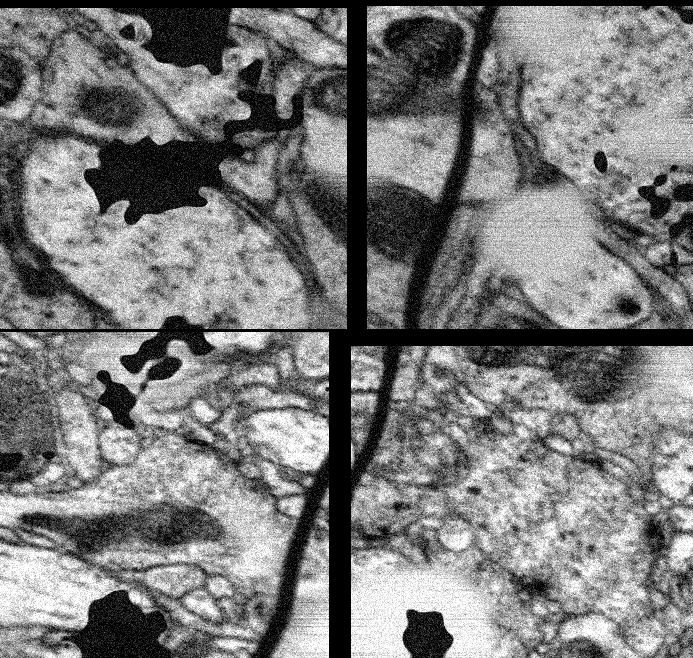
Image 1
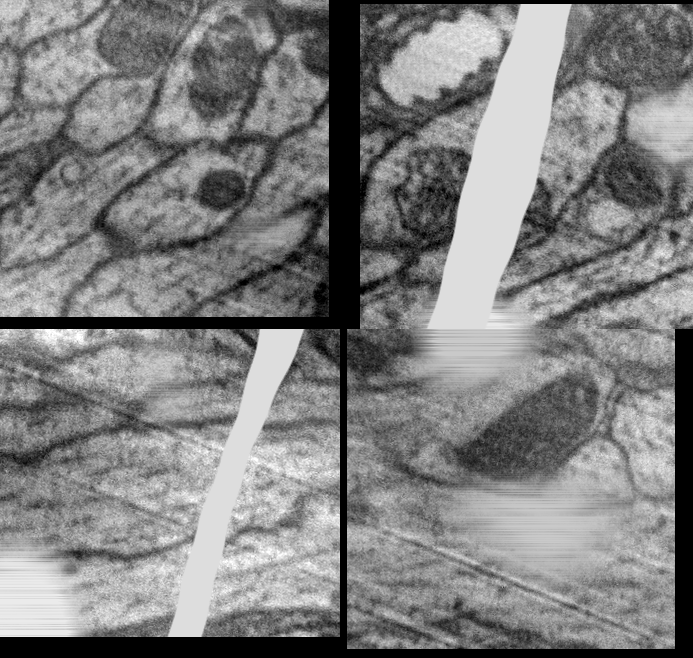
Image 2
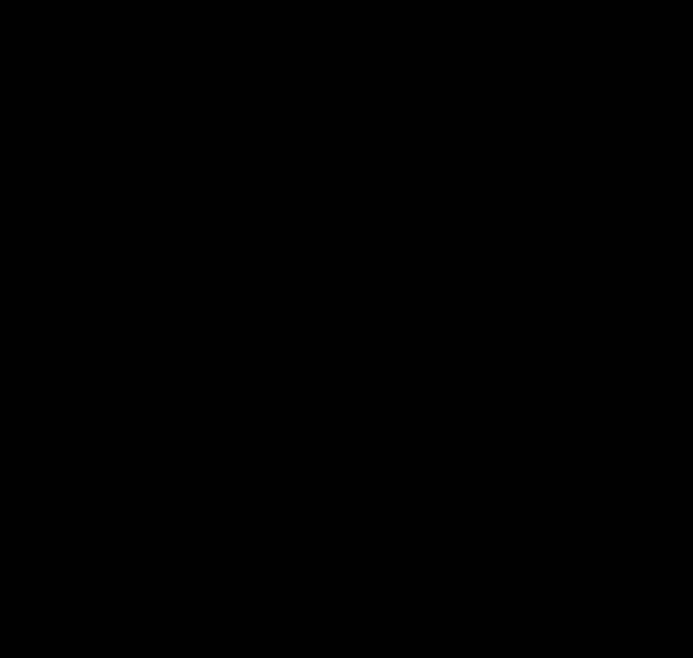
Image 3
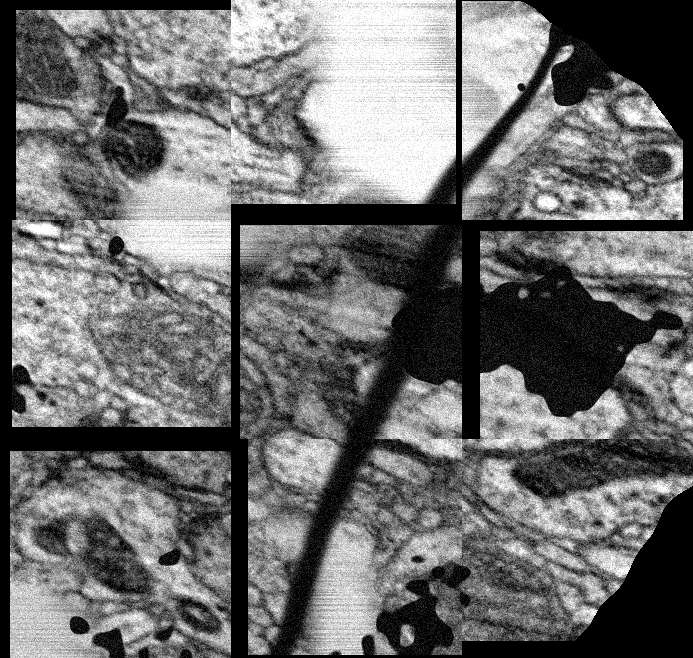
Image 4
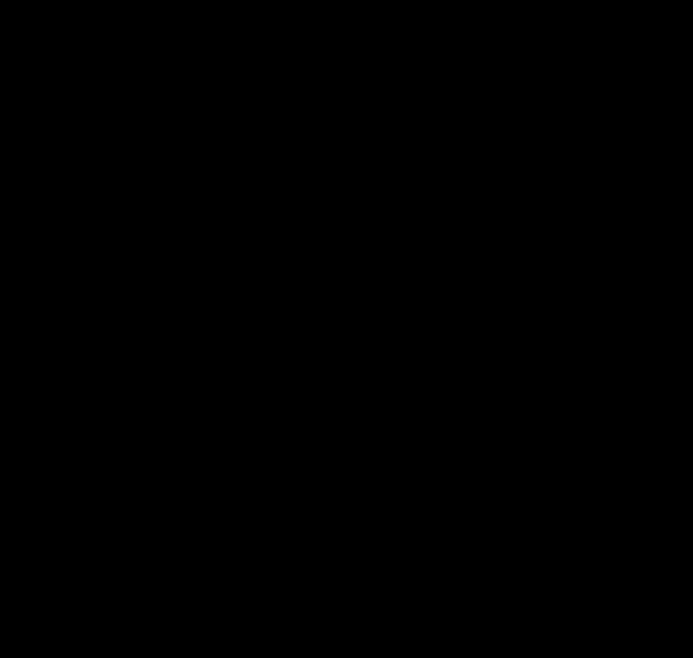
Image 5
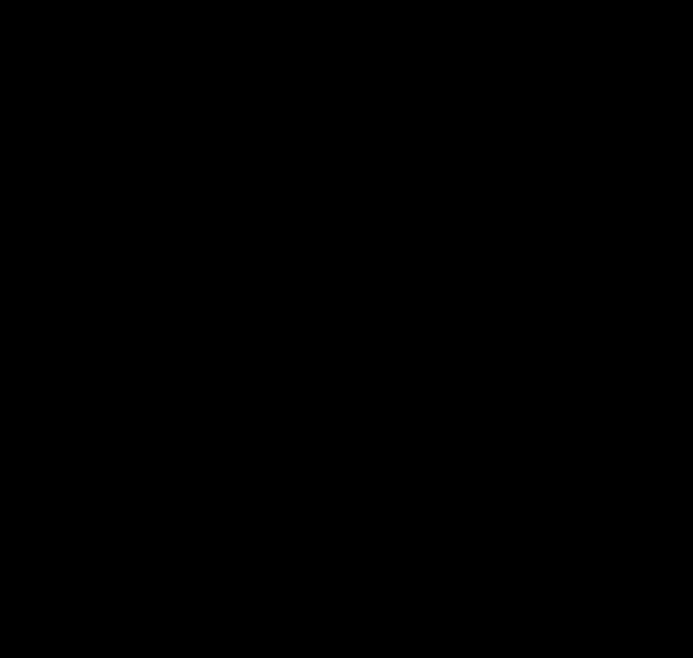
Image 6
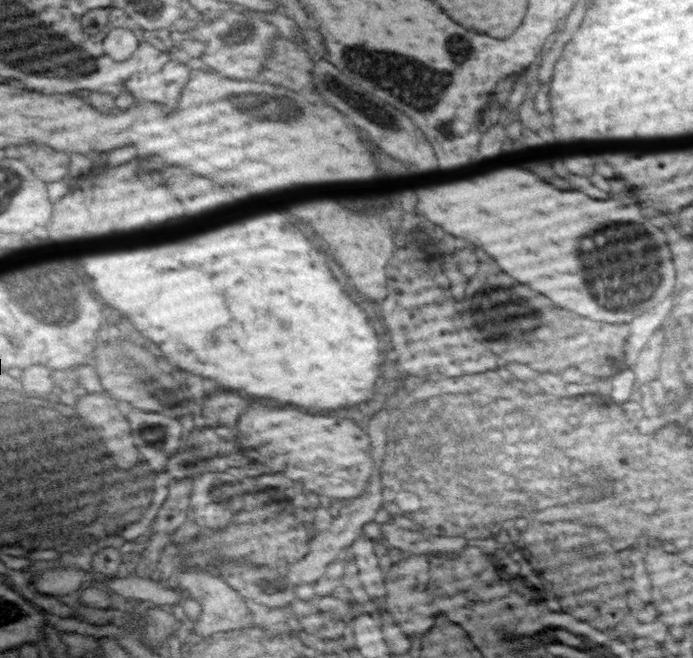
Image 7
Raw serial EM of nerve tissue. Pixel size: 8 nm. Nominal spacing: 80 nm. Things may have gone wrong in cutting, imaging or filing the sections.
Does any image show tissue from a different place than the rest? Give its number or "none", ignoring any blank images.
2

